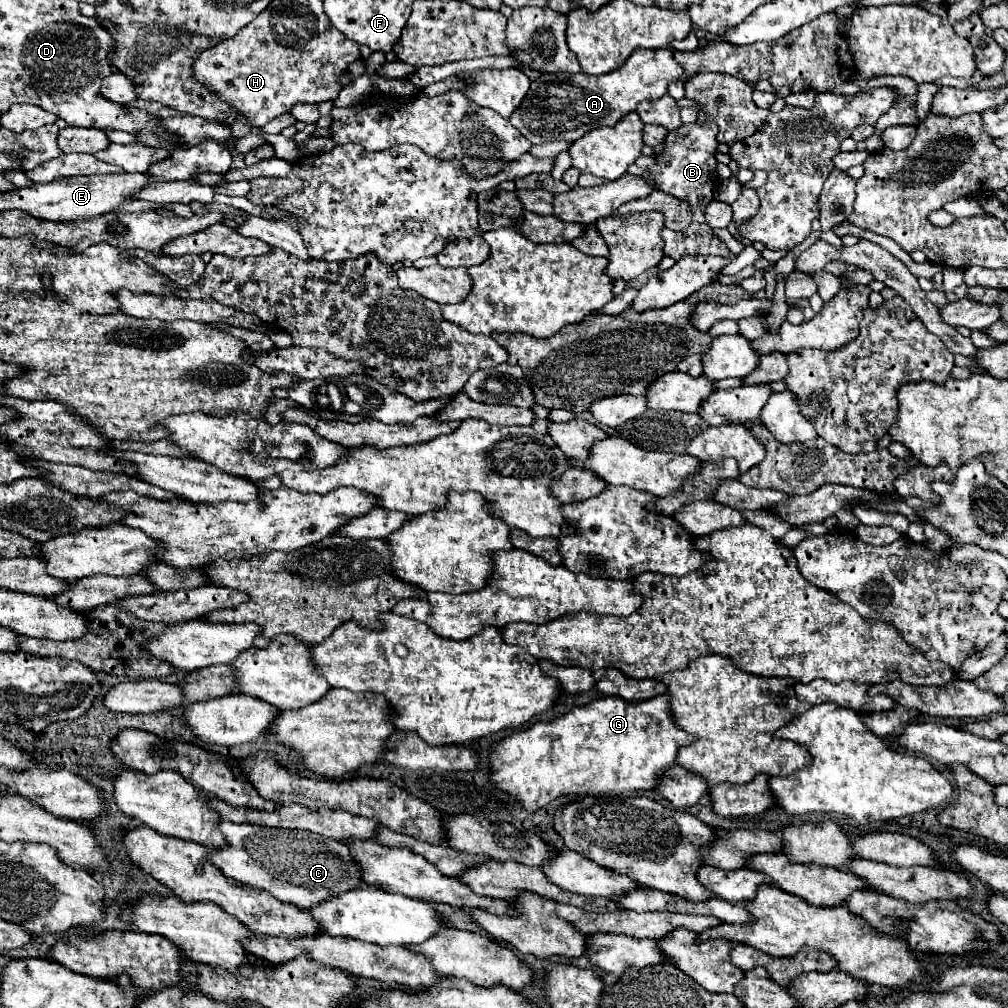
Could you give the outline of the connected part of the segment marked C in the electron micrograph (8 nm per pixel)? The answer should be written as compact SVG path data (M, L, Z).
M221 820L217 826L221 828L227 846L213 850L209 854L209 862L221 868L225 876L241 884L263 888L281 902L307 908L331 894L351 890L361 882L359 868L351 862L347 846L339 840L317 836L313 832L235 824L227 820Z

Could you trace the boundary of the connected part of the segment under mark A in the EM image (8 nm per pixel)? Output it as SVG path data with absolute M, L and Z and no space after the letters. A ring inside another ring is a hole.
M637 48L637 52L633 52L621 68L605 76L589 76L585 72L541 74L539 80L531 82L525 100L509 122L525 138L529 138L531 144L543 144L557 138L575 142L589 130L601 126L615 126L621 118L633 112L639 102L657 100L665 96L669 84L673 80L681 80L681 76L683 68L673 60L671 48Z

